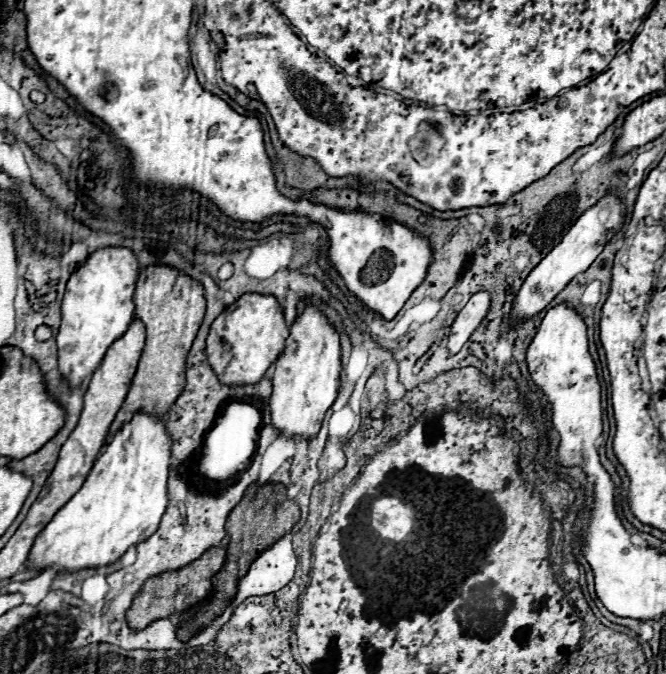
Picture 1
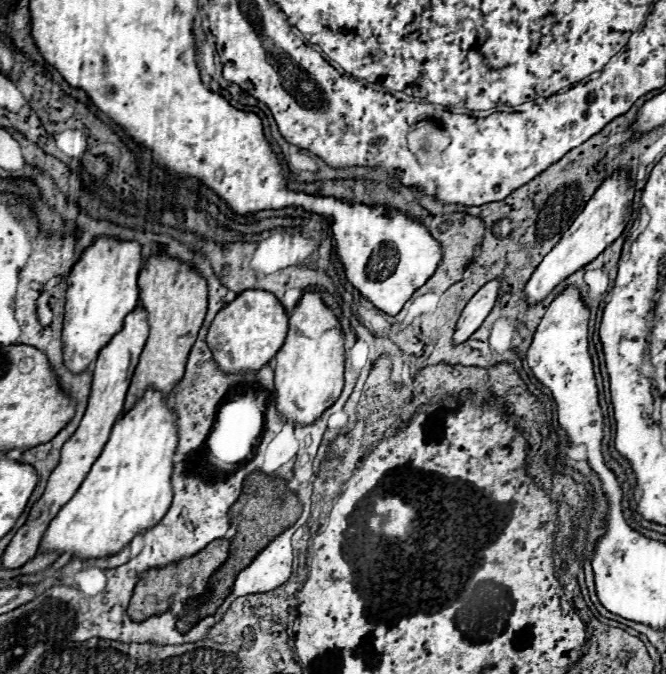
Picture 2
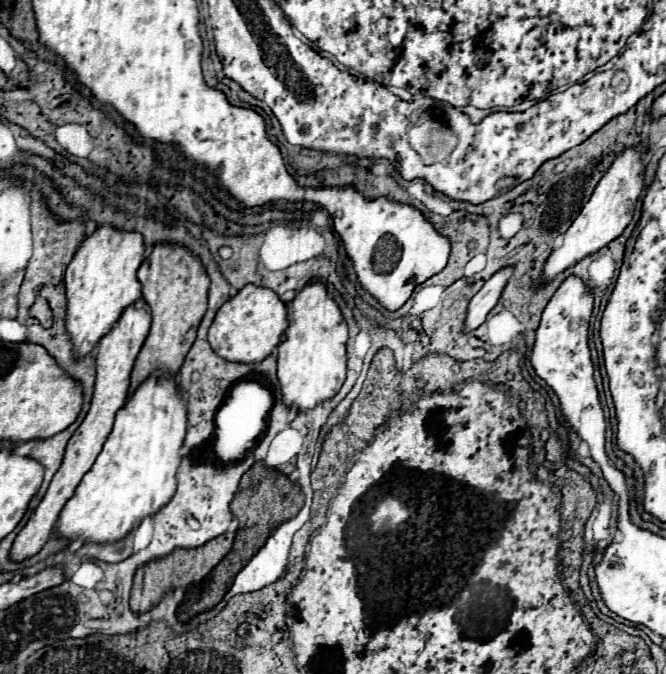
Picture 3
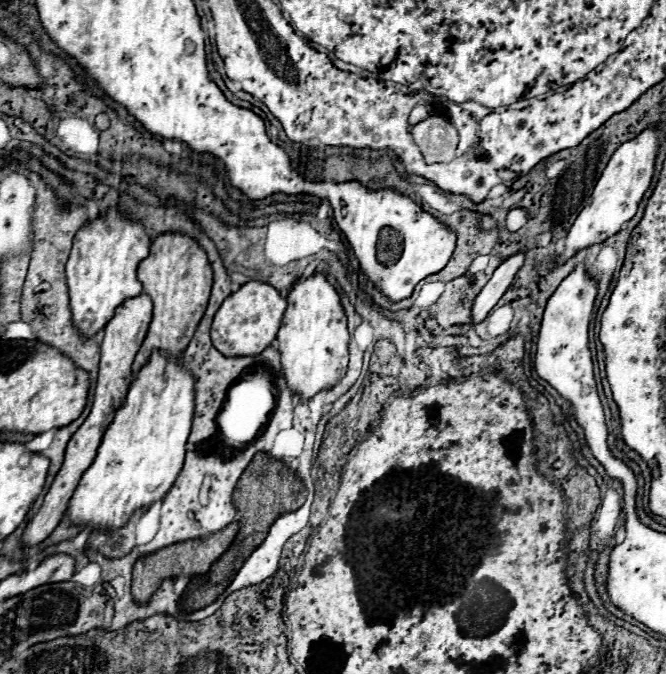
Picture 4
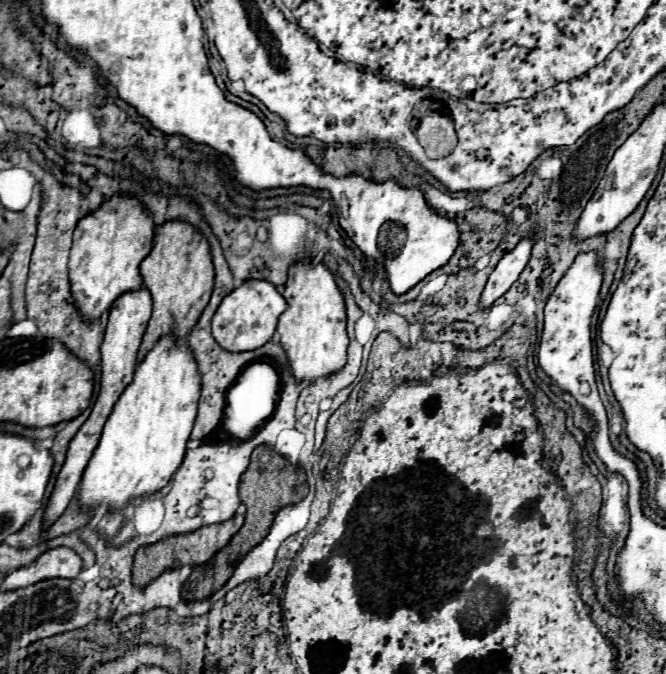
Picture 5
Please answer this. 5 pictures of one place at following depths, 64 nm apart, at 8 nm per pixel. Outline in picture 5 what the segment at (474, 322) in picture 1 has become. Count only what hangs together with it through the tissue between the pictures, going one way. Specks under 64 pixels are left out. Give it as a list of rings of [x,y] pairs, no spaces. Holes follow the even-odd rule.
[[[524,238],[518,242],[518,246],[508,252],[496,266],[496,270],[490,274],[484,292],[480,296],[480,308],[490,308],[520,276],[520,272],[524,270],[528,258],[530,258],[530,250],[534,246],[534,238]]]

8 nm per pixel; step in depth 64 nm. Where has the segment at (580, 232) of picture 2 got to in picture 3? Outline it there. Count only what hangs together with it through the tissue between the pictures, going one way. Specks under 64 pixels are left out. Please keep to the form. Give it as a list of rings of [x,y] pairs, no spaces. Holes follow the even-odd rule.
[[[642,146],[636,148],[626,148],[610,166],[610,170],[604,174],[604,178],[598,182],[592,198],[588,200],[588,204],[584,204],[584,208],[580,210],[578,218],[572,222],[572,226],[564,232],[564,244],[560,248],[556,248],[548,260],[542,266],[542,274],[540,274],[540,282],[542,284],[550,284],[560,272],[576,266],[580,260],[596,254],[600,248],[604,248],[606,244],[610,244],[614,238],[618,238],[624,228],[628,226],[628,222],[634,216],[634,206],[638,200],[638,194],[642,192]]]

